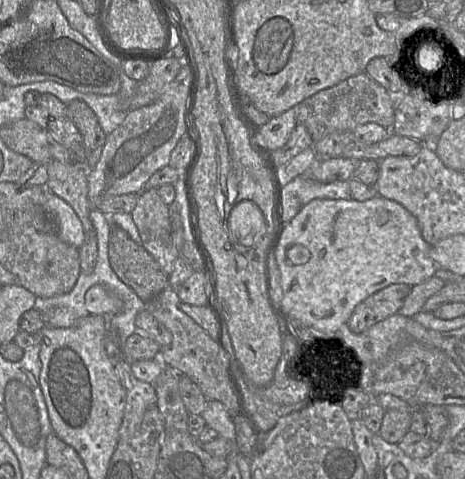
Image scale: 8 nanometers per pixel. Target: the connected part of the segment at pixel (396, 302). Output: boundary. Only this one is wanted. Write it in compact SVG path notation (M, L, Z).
M404 283L391 284L360 302L348 319L354 333L360 333L372 325L398 313L409 295L411 287Z

